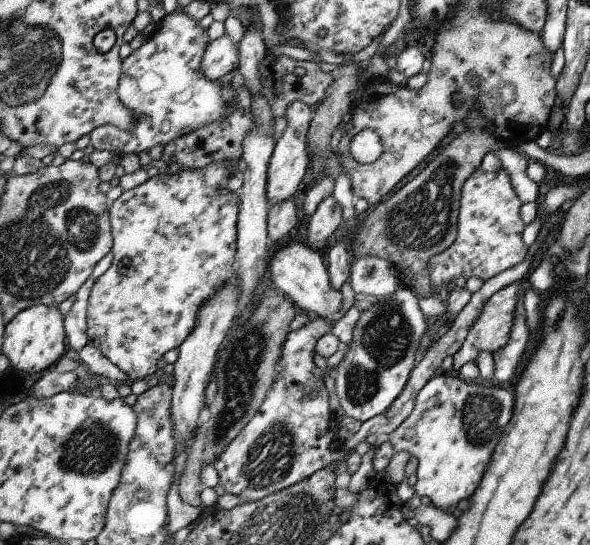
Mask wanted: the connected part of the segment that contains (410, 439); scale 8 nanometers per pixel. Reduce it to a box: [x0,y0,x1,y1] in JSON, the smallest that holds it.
[387,373,514,511]

